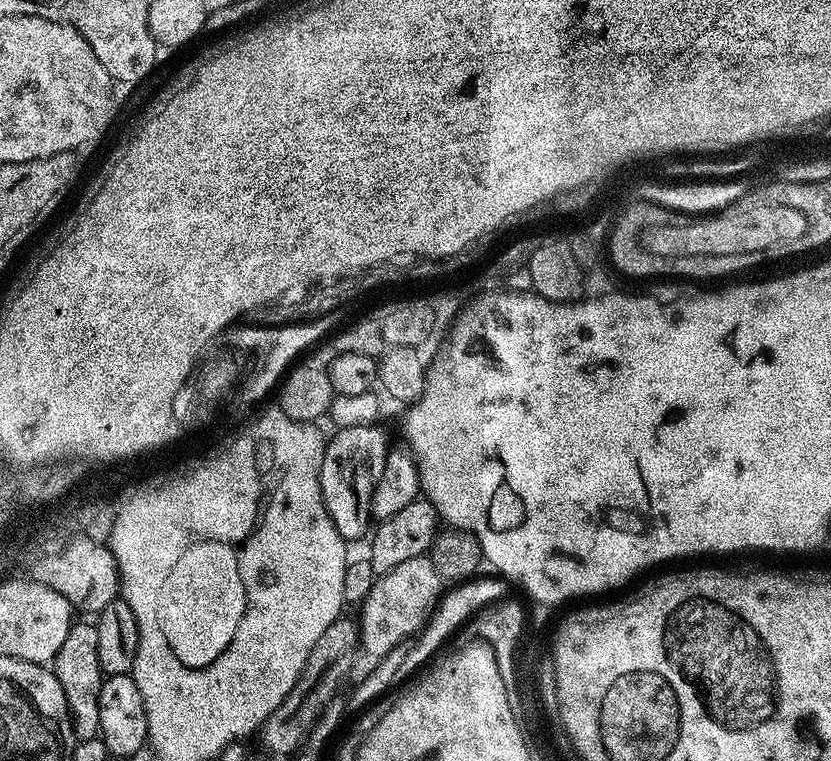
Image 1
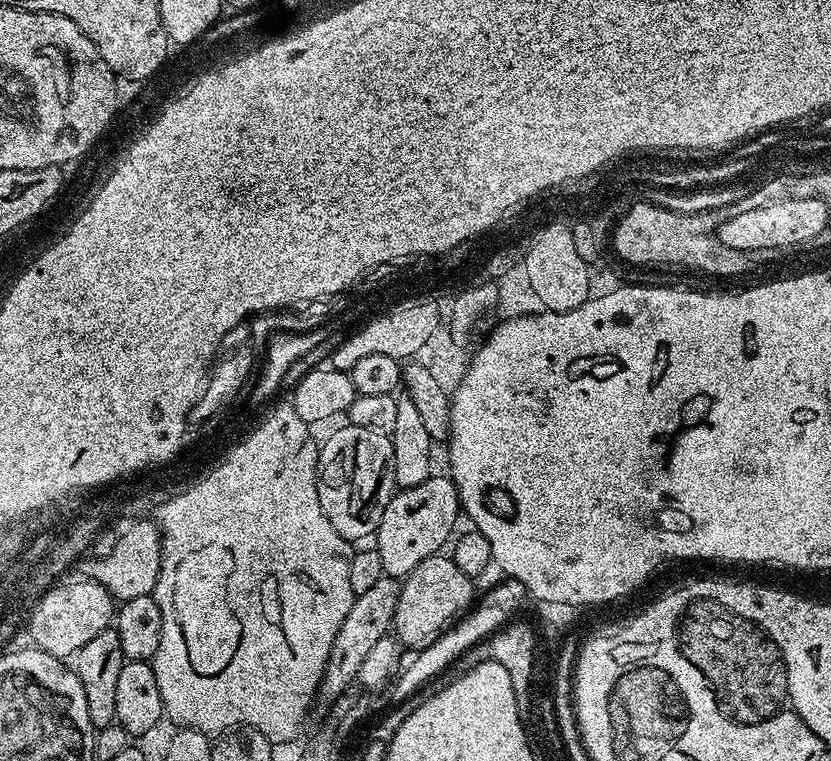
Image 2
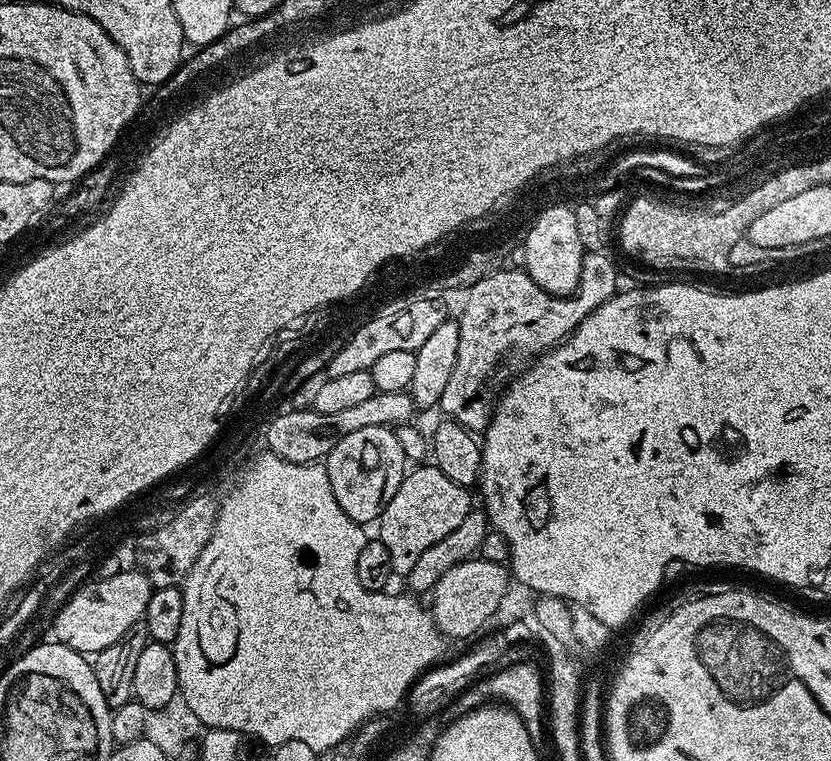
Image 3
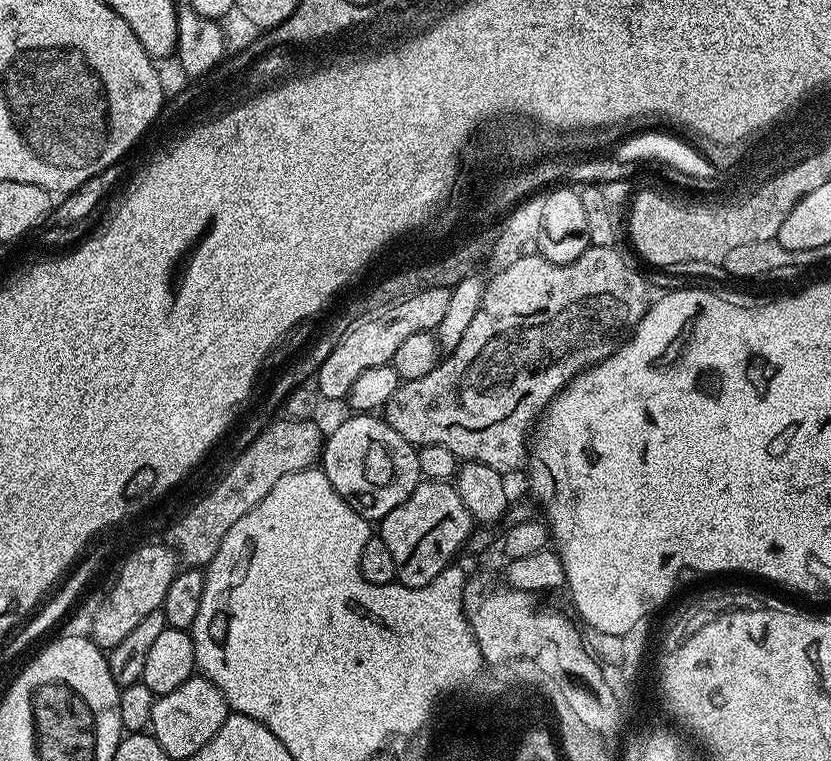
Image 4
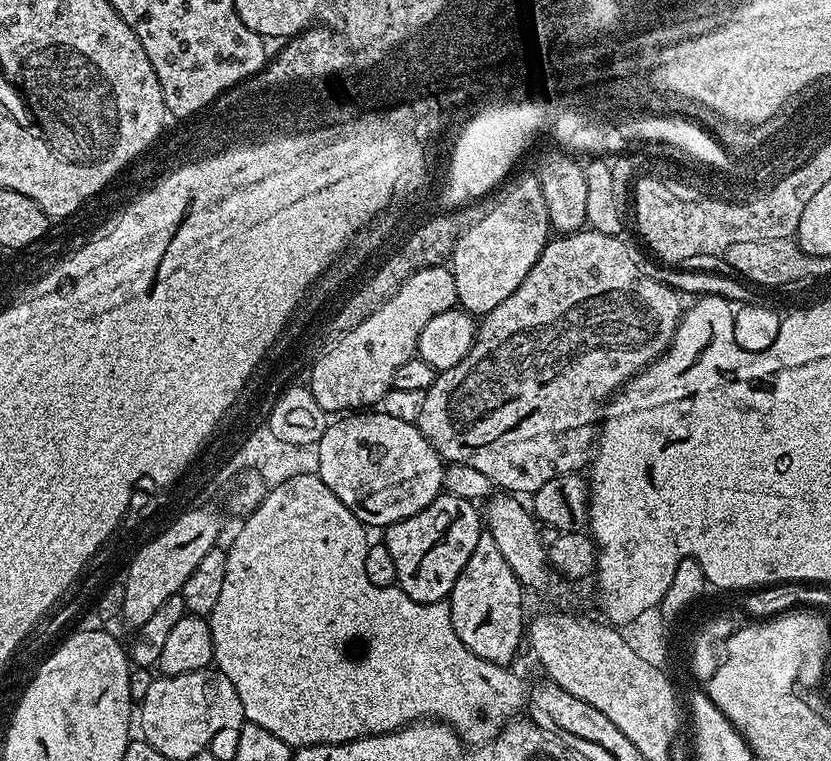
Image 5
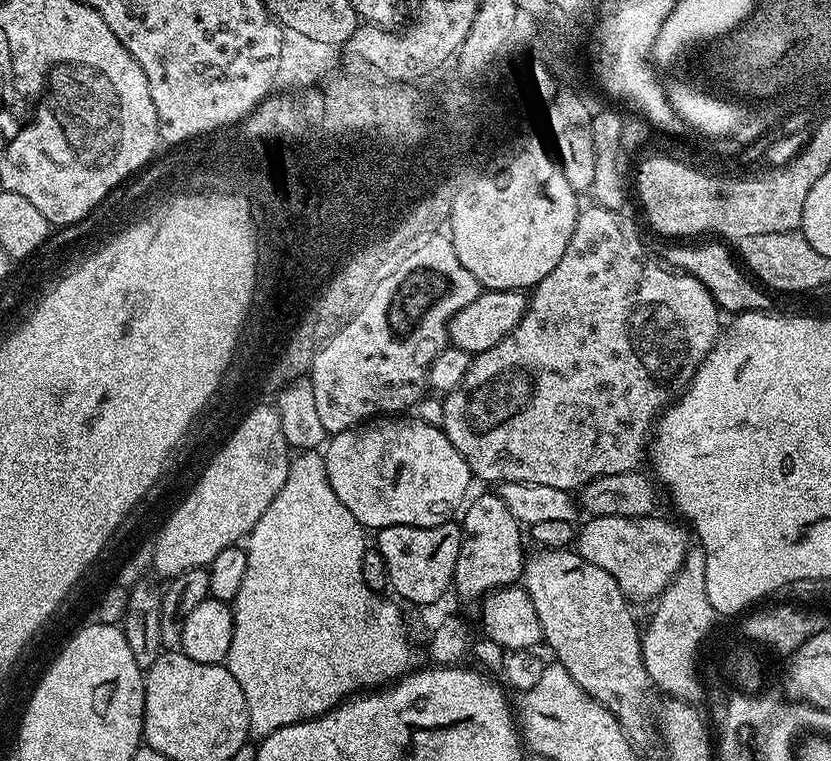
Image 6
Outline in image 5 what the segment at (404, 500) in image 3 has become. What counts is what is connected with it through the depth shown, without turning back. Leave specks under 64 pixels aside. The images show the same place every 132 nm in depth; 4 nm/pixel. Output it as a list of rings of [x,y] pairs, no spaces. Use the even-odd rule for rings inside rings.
[[[433,495],[418,514],[394,522],[382,532],[382,543],[390,550],[390,558],[394,558],[396,584],[414,602],[423,604],[447,601],[454,582],[464,575],[470,554],[474,554],[474,546],[478,546],[482,534],[482,512],[473,501],[439,495]]]

